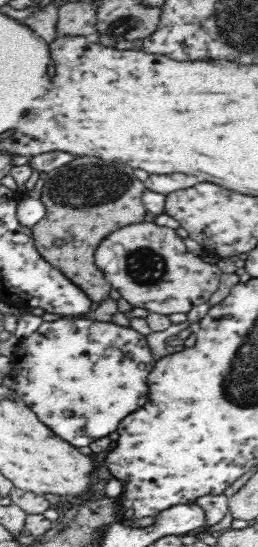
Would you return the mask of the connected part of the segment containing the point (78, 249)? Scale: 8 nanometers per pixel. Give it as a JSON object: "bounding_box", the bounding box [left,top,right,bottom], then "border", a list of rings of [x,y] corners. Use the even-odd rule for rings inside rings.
{"bounding_box":[31,156,147,302],"border":[[[85,156],[77,158],[65,166],[45,172],[44,184],[38,199],[45,205],[45,216],[31,227],[31,237],[39,255],[43,257],[55,269],[67,276],[81,290],[85,291],[92,302],[100,302],[108,298],[111,284],[107,281],[105,273],[101,271],[95,262],[95,248],[103,238],[107,238],[119,227],[134,225],[143,222],[147,209],[141,201],[141,194],[145,190],[145,183],[137,179],[135,172],[125,164]]]}

